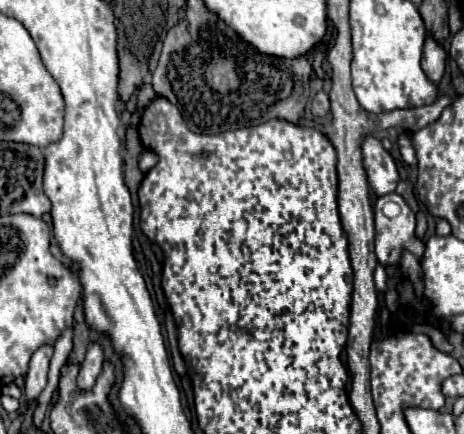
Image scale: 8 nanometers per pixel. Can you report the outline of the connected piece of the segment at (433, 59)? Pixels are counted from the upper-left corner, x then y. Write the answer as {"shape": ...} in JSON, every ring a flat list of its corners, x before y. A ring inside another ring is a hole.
{"shape":[[428,36,426,38,426,44,424,44,424,56,422,56,422,68,424,68,424,74,434,82,438,84,442,80,442,74,444,74,444,50]]}

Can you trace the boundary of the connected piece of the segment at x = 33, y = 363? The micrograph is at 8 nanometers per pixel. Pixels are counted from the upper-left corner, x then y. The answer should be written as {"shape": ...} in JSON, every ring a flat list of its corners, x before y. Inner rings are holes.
{"shape":[[44,344,30,358,30,368,28,368,28,374,26,374,26,396,30,400,36,400,46,386,48,364,50,364,52,352,54,352,54,348,50,344]]}

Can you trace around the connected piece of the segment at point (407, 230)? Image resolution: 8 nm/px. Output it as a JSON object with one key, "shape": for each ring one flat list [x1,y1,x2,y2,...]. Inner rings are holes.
{"shape":[[394,192,380,196,374,204,374,212,376,212,376,258,382,266,398,264,404,250,410,250,418,258,422,256,424,242,418,240,414,234,416,218,402,196],[386,202,396,202,400,206,400,214,388,218,382,212]]}

